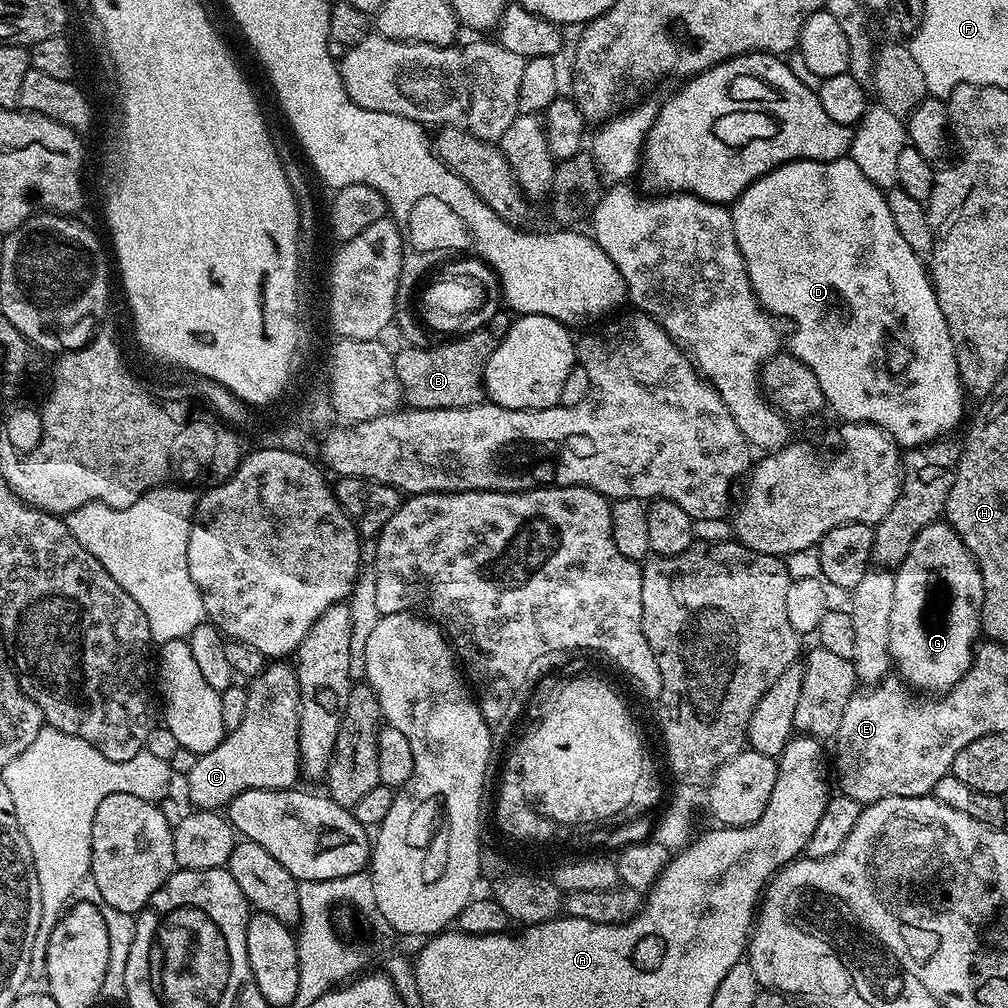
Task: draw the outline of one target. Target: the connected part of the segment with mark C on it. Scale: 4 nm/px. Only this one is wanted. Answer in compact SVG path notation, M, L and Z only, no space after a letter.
M272 662L268 669L261 676L256 676L252 680L252 684L247 685L246 691L252 695L252 708L256 708L256 716L260 716L260 712L264 712L264 720L248 720L248 724L242 724L237 728L233 728L236 734L236 740L272 740L272 752L228 752L228 744L222 742L214 750L209 752L201 752L195 757L196 760L192 764L192 769L188 772L188 796L193 800L195 807L200 810L220 810L229 805L231 801L242 791L248 791L251 788L263 789L291 789L297 782L296 776L301 775L300 771L300 751L298 750L298 714L300 713L300 691L298 690L298 682L296 681L296 669L288 662Z

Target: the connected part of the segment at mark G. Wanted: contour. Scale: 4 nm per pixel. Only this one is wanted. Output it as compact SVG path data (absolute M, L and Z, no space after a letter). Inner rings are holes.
M937 522L926 526L918 538L914 538L910 554L906 554L894 575L894 606L890 606L890 654L895 671L900 671L899 679L909 689L921 688L924 692L930 692L926 694L948 692L971 670L976 636L981 635L980 611L984 587L980 567L958 533L947 522Z

